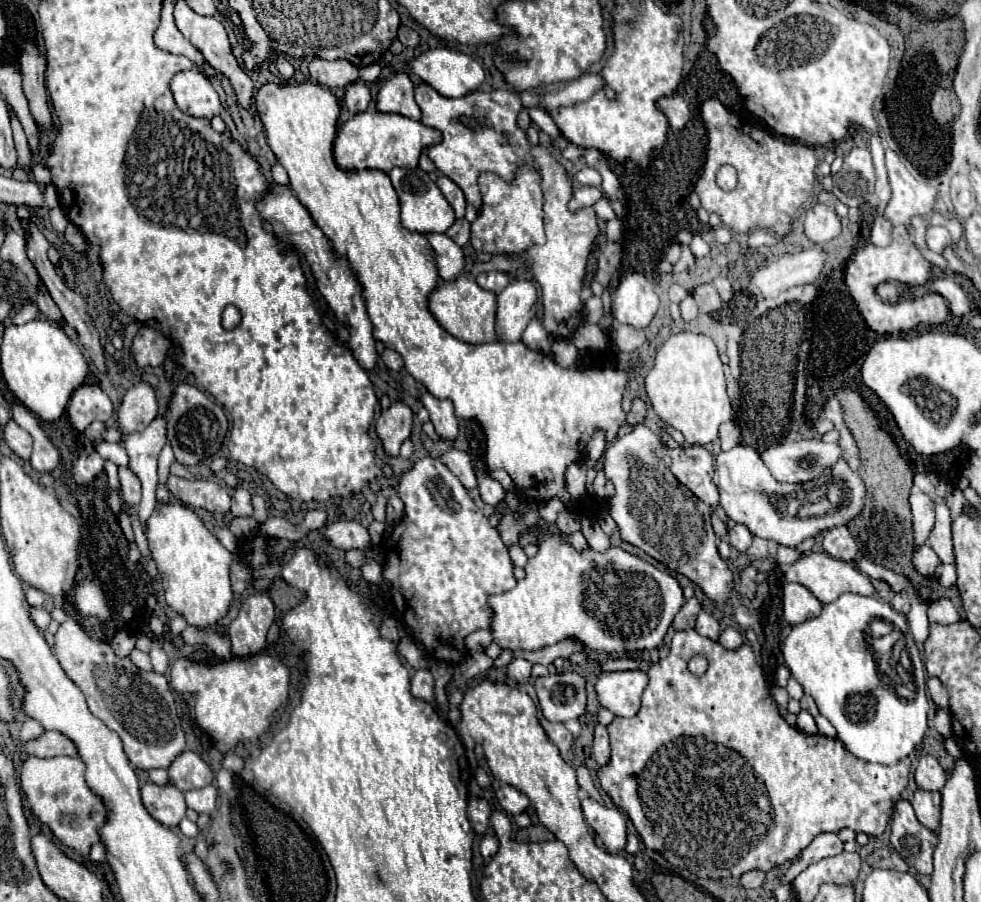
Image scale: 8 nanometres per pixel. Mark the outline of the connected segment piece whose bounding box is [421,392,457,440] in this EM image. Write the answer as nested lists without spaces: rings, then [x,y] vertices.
[[[427,392],[423,394],[421,400],[423,400],[423,406],[431,414],[431,422],[435,426],[435,432],[445,440],[453,440],[457,436],[457,418],[453,414],[451,400],[437,400]]]

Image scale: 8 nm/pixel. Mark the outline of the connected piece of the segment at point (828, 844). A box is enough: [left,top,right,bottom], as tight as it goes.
[779,832,843,886]

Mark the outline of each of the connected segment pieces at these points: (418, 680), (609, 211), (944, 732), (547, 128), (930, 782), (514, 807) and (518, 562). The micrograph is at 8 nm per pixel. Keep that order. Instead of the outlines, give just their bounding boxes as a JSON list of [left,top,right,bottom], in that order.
[[411,670,437,708],[593,198,615,222],[935,708,953,738],[525,107,561,138],[915,756,947,792],[495,784,529,816],[509,544,529,566]]

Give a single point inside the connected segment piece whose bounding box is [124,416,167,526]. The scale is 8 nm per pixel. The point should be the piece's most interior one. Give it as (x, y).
(144, 447)

